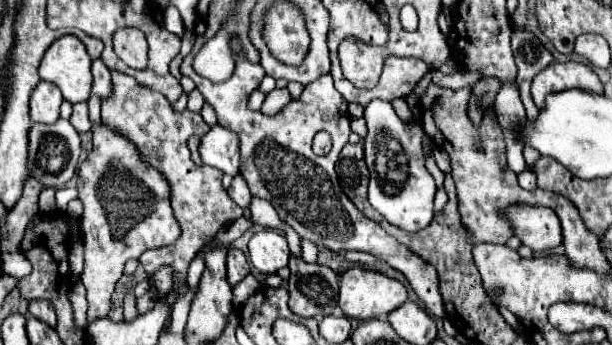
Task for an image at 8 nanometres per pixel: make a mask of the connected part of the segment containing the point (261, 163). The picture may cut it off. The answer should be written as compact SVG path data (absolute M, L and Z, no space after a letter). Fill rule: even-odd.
M200 48L192 49L190 55L183 59L180 71L196 83L206 101L216 109L218 123L238 135L242 153L240 175L248 183L250 193L272 203L272 207L278 211L278 217L286 225L290 225L302 239L308 239L318 247L328 247L330 251L364 251L380 257L390 267L404 273L416 295L424 301L426 309L434 317L446 317L442 295L438 293L436 269L430 263L422 261L422 257L416 253L410 253L408 247L390 237L378 223L366 219L338 183L334 163L340 155L340 149L348 143L348 135L352 131L348 103L336 91L330 73L306 85L300 97L292 99L280 113L264 115L262 111L248 109L248 97L258 89L264 77L262 65L238 63L234 75L228 81L212 83L202 79L192 69L192 61L199 50ZM318 131L328 131L332 135L334 145L328 155L316 155L310 147L312 137Z

